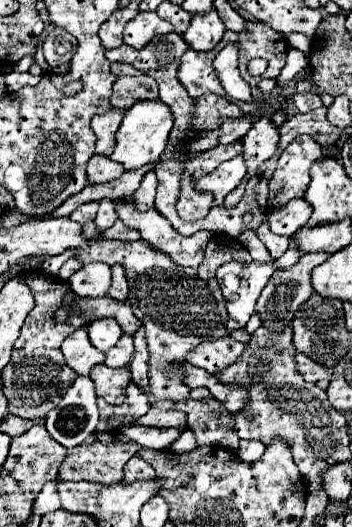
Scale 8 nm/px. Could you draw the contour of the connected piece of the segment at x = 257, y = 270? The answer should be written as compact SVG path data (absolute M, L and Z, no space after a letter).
M291 241L289 243L289 249L285 251L283 257L279 257L277 261L273 261L271 265L265 265L265 263L251 263L251 265L245 265L245 263L237 263L237 261L231 261L231 263L225 263L223 267L217 269L217 281L219 281L219 287L223 291L223 297L227 299L227 311L229 311L229 321L227 321L227 329L233 331L233 329L241 329L245 327L245 323L249 321L251 313L255 311L255 303L261 295L261 289L267 285L269 277L273 275L273 271L277 269L289 269L291 265L295 265L295 261L301 257L301 253L297 251L295 243Z

